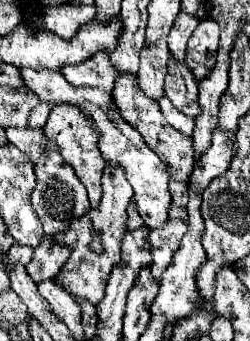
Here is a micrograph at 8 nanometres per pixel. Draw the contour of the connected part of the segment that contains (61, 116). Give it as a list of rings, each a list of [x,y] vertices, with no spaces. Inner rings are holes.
[[[64,104],[64,106],[54,106],[44,132],[48,134],[48,138],[54,138],[60,146],[60,154],[62,158],[66,158],[66,162],[74,168],[74,172],[78,174],[80,182],[86,186],[88,190],[88,198],[92,208],[98,208],[100,198],[102,198],[102,170],[104,170],[104,158],[98,152],[98,130],[94,128],[94,122],[88,114],[82,114],[82,110],[78,110],[78,106],[72,104]]]

